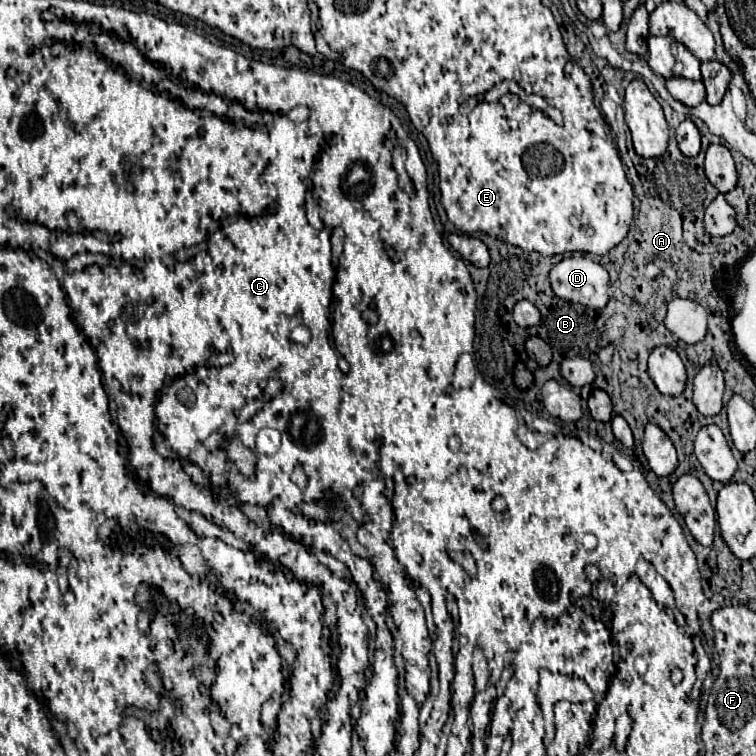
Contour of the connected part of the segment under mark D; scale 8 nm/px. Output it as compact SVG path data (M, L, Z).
M565 256L551 268L551 288L559 298L587 308L605 308L609 300L609 274L589 256Z

